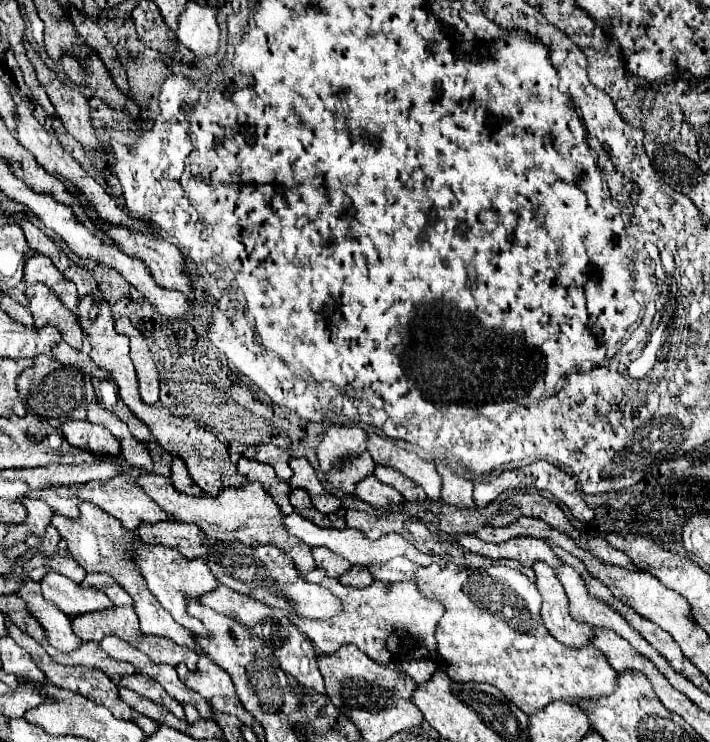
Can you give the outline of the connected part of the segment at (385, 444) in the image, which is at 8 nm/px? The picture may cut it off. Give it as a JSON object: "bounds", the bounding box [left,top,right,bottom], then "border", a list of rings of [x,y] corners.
{"bounds":[368,434,442,502],"border":[[[368,434],[368,452],[378,466],[388,466],[398,470],[400,474],[422,486],[430,500],[440,502],[442,482],[434,464],[420,460],[420,456],[416,456],[414,452],[400,448],[388,438],[382,438],[378,434]]]}

